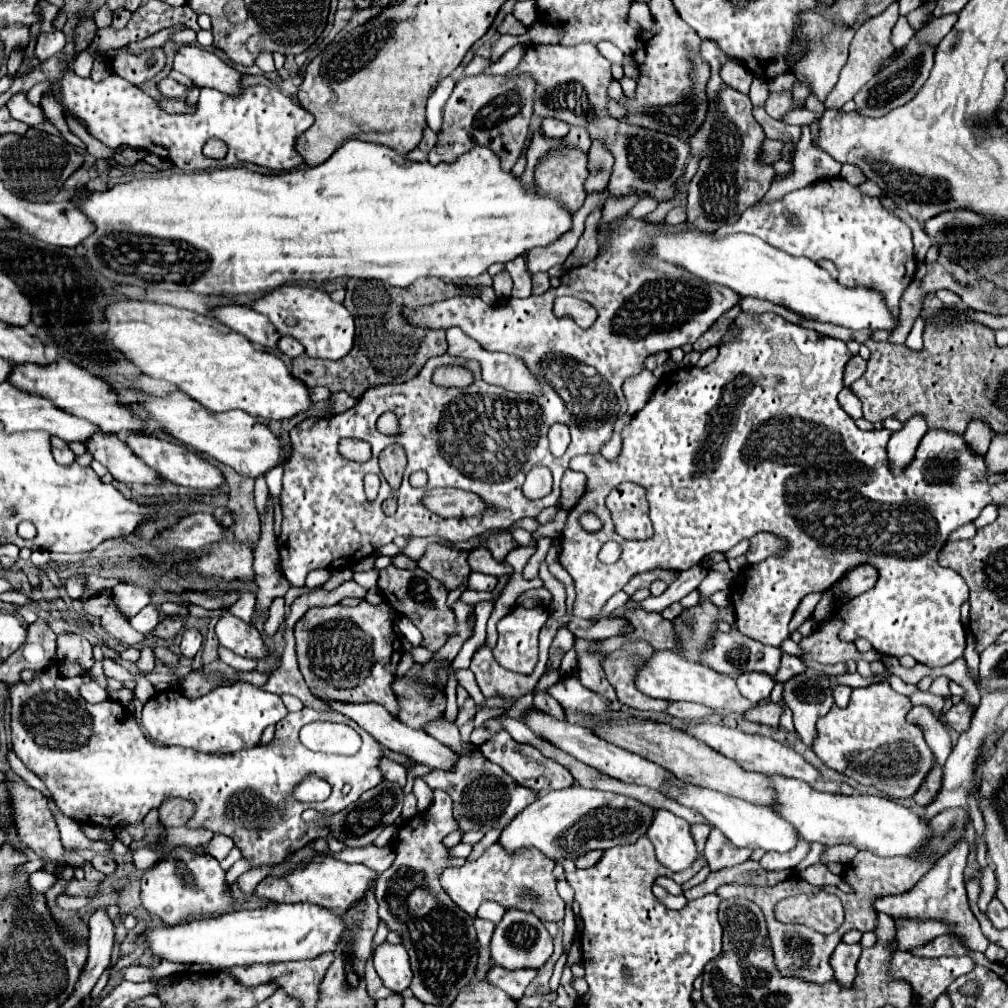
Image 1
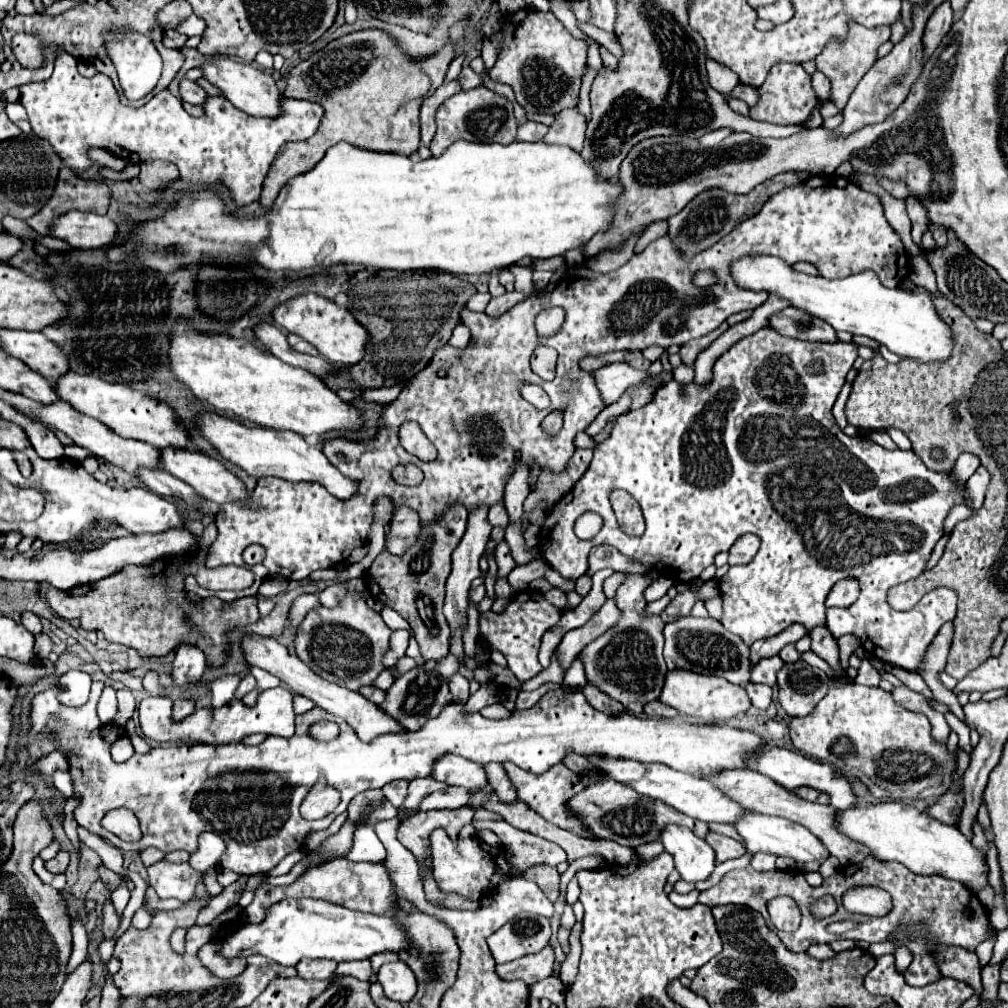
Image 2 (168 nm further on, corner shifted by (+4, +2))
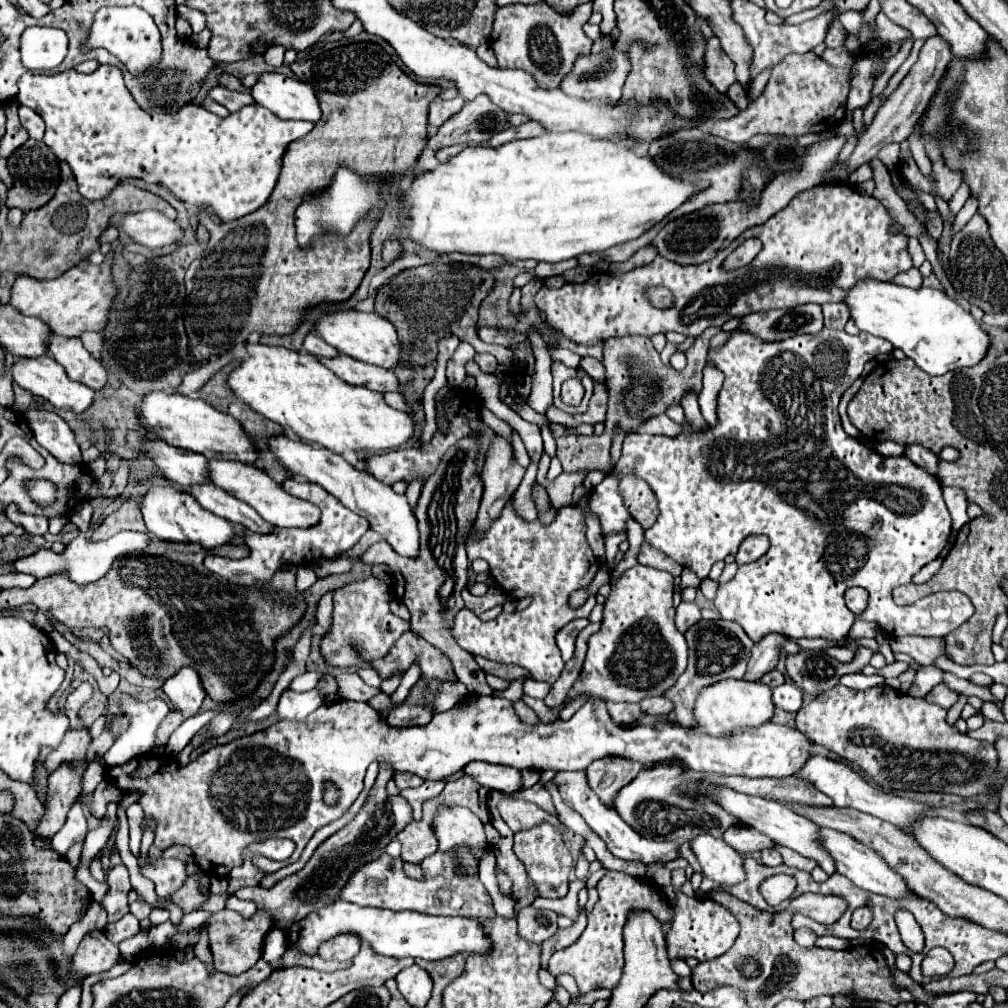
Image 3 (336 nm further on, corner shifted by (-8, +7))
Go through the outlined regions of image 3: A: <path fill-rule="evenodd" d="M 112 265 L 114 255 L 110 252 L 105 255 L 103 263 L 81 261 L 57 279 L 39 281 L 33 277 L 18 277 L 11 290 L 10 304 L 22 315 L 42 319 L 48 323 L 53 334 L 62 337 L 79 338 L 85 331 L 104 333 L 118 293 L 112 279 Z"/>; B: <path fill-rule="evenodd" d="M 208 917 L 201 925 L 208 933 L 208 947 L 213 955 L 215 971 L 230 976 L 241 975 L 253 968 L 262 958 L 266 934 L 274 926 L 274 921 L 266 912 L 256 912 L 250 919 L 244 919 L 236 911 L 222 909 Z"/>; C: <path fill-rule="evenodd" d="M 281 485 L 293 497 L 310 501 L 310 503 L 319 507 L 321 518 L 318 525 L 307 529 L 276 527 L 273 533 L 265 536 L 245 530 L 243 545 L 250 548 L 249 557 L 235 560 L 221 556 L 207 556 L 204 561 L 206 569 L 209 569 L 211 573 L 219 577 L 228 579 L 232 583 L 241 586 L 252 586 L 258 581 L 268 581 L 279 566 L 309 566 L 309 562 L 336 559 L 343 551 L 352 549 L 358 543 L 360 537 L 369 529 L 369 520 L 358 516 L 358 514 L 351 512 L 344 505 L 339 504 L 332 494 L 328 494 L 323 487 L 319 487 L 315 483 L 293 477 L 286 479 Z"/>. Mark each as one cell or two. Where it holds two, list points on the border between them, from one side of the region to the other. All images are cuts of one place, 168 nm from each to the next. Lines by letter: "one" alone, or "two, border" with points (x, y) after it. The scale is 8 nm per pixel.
A: one
B: one
C: one

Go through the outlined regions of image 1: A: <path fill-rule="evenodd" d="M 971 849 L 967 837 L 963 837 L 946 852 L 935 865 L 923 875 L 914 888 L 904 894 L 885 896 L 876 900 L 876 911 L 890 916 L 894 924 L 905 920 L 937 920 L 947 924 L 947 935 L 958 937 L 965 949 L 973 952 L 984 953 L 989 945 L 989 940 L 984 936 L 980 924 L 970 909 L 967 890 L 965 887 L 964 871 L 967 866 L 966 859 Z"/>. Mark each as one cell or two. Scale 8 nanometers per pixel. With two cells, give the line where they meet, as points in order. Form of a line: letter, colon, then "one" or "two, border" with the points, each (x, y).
A: one

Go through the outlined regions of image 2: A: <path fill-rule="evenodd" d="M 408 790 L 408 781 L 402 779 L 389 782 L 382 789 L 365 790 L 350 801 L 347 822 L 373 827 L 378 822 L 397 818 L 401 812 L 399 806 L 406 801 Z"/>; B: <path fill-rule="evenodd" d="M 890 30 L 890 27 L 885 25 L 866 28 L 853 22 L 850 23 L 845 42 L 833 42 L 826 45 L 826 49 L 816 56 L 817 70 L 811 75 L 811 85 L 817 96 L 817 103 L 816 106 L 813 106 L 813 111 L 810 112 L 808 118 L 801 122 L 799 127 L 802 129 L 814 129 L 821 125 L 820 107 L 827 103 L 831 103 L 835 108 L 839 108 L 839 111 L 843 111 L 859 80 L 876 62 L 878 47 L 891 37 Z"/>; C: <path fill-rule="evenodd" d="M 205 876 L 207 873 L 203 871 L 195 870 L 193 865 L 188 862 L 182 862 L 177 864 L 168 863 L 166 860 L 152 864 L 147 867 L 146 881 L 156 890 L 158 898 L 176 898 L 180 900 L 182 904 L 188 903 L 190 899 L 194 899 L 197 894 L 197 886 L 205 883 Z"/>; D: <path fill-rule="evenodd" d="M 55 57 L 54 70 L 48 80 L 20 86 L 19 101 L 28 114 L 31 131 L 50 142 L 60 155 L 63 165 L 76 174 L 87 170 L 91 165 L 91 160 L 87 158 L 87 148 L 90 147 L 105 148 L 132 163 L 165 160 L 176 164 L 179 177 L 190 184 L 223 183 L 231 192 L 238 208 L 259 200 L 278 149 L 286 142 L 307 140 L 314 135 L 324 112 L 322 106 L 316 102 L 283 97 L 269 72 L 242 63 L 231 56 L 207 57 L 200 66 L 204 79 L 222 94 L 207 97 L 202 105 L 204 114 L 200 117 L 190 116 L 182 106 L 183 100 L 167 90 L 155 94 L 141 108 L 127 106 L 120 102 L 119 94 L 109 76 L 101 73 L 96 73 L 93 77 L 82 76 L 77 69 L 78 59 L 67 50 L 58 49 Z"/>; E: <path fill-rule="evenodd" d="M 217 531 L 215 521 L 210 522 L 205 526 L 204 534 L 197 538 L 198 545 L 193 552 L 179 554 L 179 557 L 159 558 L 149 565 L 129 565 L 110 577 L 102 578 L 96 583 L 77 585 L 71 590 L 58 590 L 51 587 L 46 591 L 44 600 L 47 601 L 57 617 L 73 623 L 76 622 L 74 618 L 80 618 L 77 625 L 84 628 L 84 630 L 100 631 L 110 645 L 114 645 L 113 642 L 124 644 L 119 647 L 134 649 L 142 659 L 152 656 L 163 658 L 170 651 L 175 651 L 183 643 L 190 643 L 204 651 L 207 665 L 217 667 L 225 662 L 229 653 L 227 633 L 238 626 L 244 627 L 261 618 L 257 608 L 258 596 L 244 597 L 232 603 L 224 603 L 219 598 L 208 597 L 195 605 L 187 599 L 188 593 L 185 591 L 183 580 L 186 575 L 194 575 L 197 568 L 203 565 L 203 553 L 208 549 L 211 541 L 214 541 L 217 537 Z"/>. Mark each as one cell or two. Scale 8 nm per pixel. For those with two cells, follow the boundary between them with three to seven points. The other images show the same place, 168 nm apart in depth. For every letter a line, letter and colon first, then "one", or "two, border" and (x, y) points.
A: two, border (382, 789), (389, 801), (398, 809)
B: two, border (817, 69), (827, 78), (830, 85), (828, 96), (817, 99)
C: one
D: two, border (221, 96), (235, 107), (256, 116), (274, 116), (279, 113), (279, 99), (282, 96)
E: one

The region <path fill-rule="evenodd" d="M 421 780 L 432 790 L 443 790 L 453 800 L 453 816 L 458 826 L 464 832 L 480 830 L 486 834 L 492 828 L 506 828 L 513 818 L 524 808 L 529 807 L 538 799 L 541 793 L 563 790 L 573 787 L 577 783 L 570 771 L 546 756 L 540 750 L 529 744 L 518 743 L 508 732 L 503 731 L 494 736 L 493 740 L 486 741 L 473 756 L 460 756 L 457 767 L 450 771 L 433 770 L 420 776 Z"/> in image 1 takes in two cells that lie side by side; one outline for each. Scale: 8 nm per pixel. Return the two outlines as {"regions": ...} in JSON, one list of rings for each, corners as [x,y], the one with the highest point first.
{"regions":[[[[503,731],[494,736],[493,740],[486,741],[479,749],[486,759],[500,766],[509,776],[518,781],[518,784],[525,785],[526,788],[534,789],[535,793],[548,793],[550,791],[563,790],[573,787],[577,783],[570,771],[546,756],[540,750],[529,744],[518,743],[508,732]]],[[[476,751],[473,756],[460,756],[457,767],[450,771],[433,770],[420,776],[432,790],[443,790],[453,800],[453,816],[464,832],[480,830],[486,834],[492,828],[506,828],[513,818],[539,797],[534,789],[518,784],[500,766]]]]}

